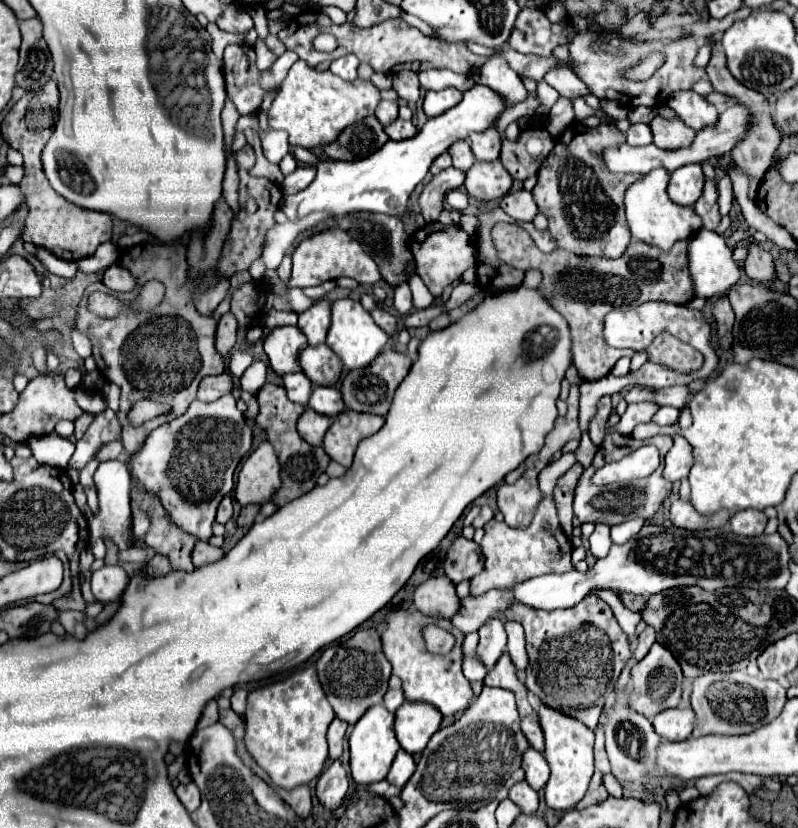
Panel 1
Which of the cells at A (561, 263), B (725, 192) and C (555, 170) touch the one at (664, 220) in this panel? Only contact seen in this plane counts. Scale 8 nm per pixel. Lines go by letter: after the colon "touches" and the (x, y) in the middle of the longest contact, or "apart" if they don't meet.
A: touches (656, 245)
B: apart
C: touches (624, 207)

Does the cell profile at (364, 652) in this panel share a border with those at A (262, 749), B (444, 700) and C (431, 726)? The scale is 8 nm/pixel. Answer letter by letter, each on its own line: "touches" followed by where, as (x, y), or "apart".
A: touches (324, 691)
B: touches (384, 653)
C: apart

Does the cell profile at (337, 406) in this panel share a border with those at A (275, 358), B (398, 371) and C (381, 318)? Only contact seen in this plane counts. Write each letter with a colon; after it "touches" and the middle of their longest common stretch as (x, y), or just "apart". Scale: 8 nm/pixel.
A: apart
B: touches (342, 398)
C: apart

